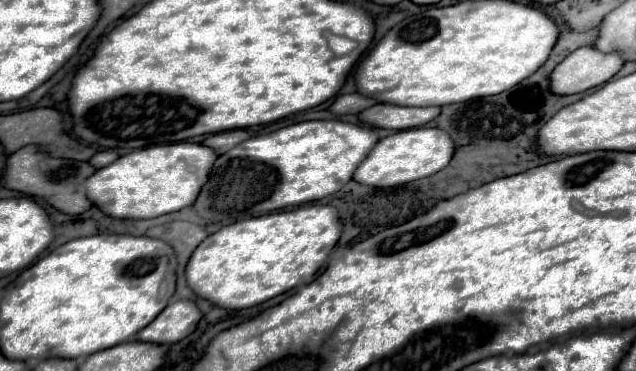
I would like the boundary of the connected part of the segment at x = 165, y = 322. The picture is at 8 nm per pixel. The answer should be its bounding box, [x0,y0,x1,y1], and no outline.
[137,300,201,344]

